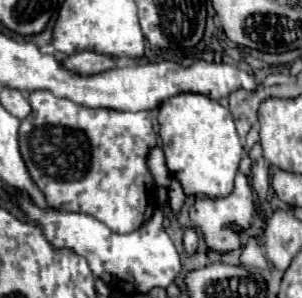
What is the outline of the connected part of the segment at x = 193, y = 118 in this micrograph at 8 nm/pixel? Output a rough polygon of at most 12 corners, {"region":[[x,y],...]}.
{"region":[[183,92],[159,106],[185,194],[227,196],[243,156],[231,112]]}

